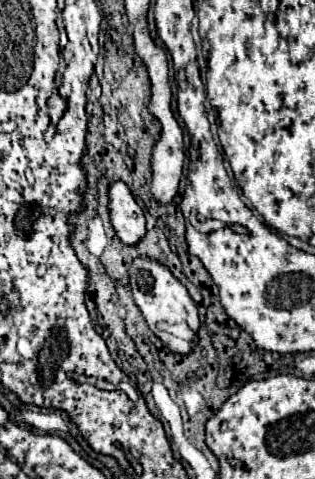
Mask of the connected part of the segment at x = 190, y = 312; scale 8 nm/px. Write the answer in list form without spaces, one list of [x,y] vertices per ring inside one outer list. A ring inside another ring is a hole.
[[[137,256],[131,266],[129,266],[129,288],[131,288],[131,294],[133,294],[133,300],[137,304],[137,308],[141,310],[147,326],[153,330],[153,334],[159,336],[159,340],[169,346],[173,352],[177,354],[189,354],[191,348],[193,348],[193,342],[191,340],[183,340],[183,338],[177,338],[175,334],[169,332],[169,326],[173,324],[187,324],[193,332],[199,330],[199,316],[197,316],[197,306],[195,302],[191,300],[187,288],[171,274],[171,270],[155,260],[155,258],[143,258],[143,256]],[[159,322],[165,322],[165,332],[159,332]]]

